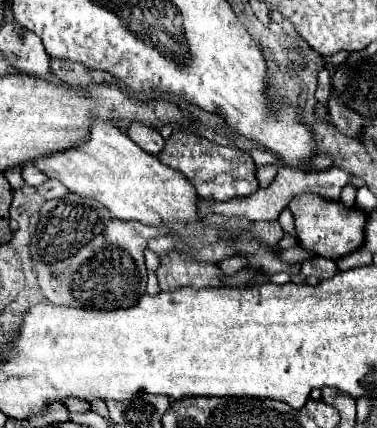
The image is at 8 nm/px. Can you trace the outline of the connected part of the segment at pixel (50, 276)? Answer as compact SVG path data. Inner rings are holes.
M66 194L60 200L50 200L40 208L40 220L32 234L30 252L36 264L38 284L48 302L70 308L92 310L116 310L130 308L146 292L146 266L144 250L148 238L158 236L156 228L148 228L140 222L126 222L112 218L108 208L96 200L88 200L76 194Z

